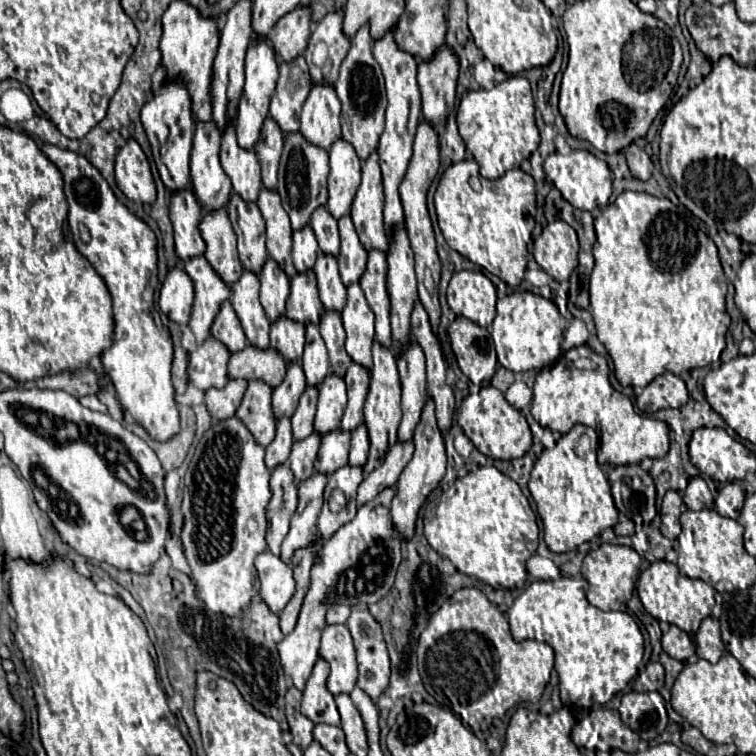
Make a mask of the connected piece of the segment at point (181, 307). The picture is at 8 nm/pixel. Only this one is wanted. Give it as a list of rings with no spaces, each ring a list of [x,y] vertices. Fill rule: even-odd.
[[[179,268],[169,270],[159,294],[161,312],[179,326],[185,326],[189,322],[191,306],[193,306],[193,282],[189,274],[185,274],[185,270]]]

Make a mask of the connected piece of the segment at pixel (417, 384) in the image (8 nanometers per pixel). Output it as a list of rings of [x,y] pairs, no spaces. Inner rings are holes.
[[[411,340],[409,348],[399,356],[399,378],[403,388],[403,418],[399,424],[397,440],[399,442],[411,442],[413,430],[421,418],[421,410],[427,402],[427,386],[425,386],[425,356],[423,350],[417,346],[415,340]]]

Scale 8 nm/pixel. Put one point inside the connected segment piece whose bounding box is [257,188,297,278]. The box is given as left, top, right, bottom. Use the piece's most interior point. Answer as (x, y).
(279, 231)

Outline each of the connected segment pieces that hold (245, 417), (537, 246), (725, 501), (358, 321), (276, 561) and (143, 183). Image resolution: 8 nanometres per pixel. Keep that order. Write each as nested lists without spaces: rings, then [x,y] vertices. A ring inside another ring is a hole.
[[[249,382],[243,402],[235,414],[261,446],[267,446],[275,438],[277,420],[271,410],[271,392],[273,390],[265,382]]]
[[[553,220],[535,238],[533,258],[551,278],[563,282],[577,268],[577,250],[575,230],[567,222]]]
[[[733,481],[727,484],[723,490],[719,490],[717,498],[715,498],[715,510],[721,516],[733,518],[737,520],[743,508],[743,500],[745,500],[745,490],[739,486],[738,481]]]
[[[351,284],[347,288],[347,304],[341,312],[343,326],[347,332],[345,350],[353,362],[373,368],[371,364],[371,344],[373,344],[373,312],[363,296],[359,284]]]
[[[265,550],[255,558],[255,568],[261,582],[261,600],[269,606],[269,610],[279,614],[295,592],[291,566],[285,564],[279,556],[269,554],[269,550]]]
[[[133,138],[127,140],[127,144],[117,154],[115,180],[121,192],[129,200],[141,202],[141,204],[155,202],[157,192],[155,192],[155,182],[151,176],[151,166],[141,146]]]

